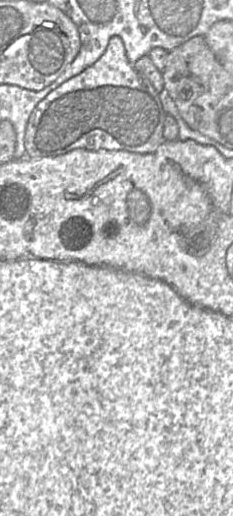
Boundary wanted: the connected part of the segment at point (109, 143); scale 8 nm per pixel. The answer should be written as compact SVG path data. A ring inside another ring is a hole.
M112 37L103 55L93 65L51 91L36 105L25 131L26 158L58 156L76 149L153 153L164 142L166 116L158 93L128 61L122 40Z

